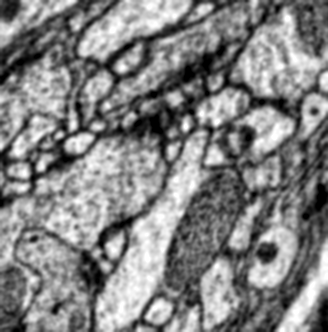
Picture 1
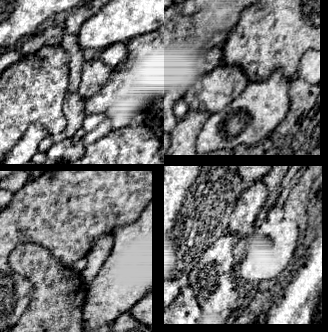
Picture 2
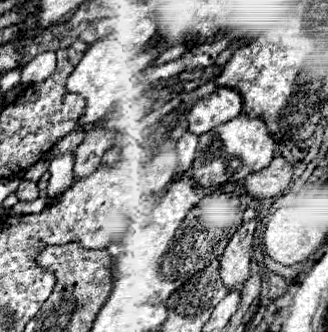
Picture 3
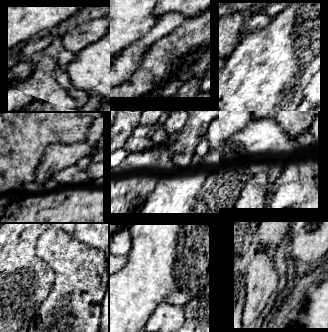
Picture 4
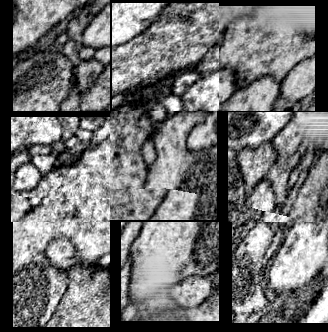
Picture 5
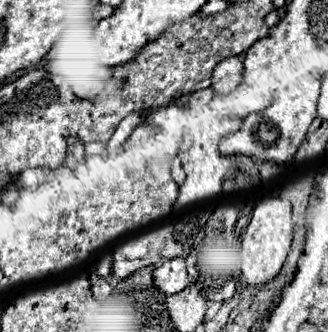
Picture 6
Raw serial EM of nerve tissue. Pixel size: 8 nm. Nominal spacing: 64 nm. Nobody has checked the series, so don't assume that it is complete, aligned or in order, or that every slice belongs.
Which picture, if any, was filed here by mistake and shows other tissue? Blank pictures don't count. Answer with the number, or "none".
none

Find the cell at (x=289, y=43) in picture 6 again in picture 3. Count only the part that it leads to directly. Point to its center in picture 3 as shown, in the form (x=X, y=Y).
(x=285, y=76)

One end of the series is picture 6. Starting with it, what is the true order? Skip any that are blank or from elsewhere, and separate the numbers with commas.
6, 5, 2, 1, 4, 3

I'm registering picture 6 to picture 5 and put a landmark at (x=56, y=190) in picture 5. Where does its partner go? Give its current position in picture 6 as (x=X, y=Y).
(x=71, y=202)

